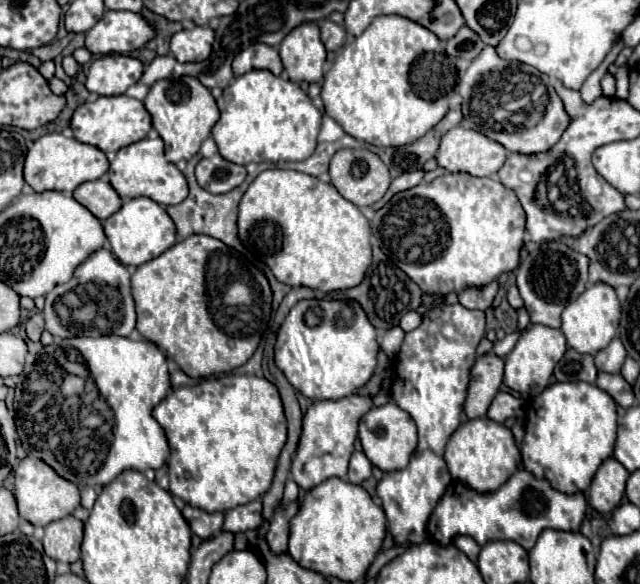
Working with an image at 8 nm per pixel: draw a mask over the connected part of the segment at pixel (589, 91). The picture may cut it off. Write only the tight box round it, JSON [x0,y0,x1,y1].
[581,40,623,102]

